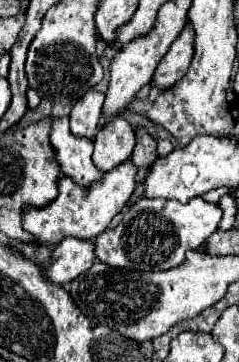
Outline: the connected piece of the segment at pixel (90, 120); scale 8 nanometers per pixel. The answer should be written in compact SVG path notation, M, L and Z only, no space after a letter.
M89 91L73 105L69 119L71 119L71 133L75 137L87 137L87 139L95 137L103 99L105 97L99 91Z

